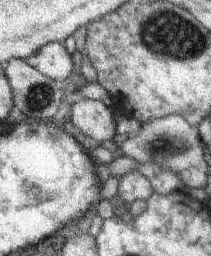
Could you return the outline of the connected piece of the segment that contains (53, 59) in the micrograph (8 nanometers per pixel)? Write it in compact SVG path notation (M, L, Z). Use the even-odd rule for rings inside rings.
M54 41L45 44L40 50L31 54L25 61L55 81L66 80L68 83L76 76L77 66L72 63L71 54L64 44Z

